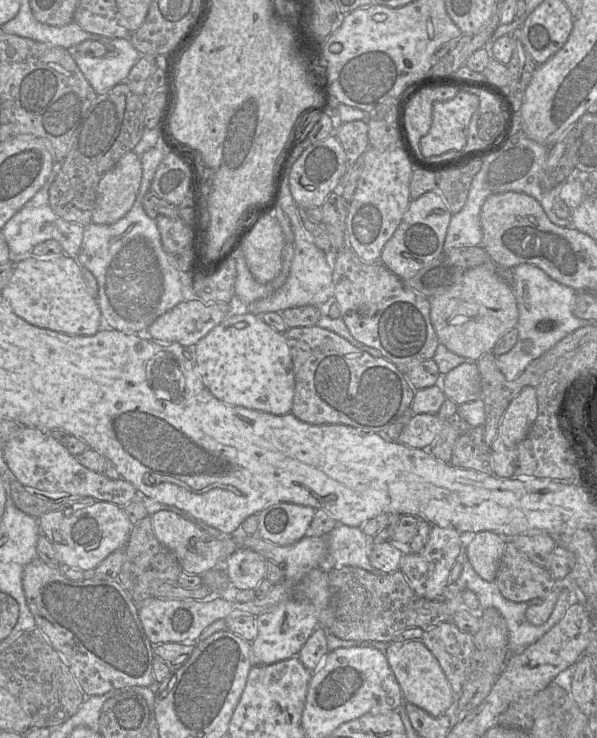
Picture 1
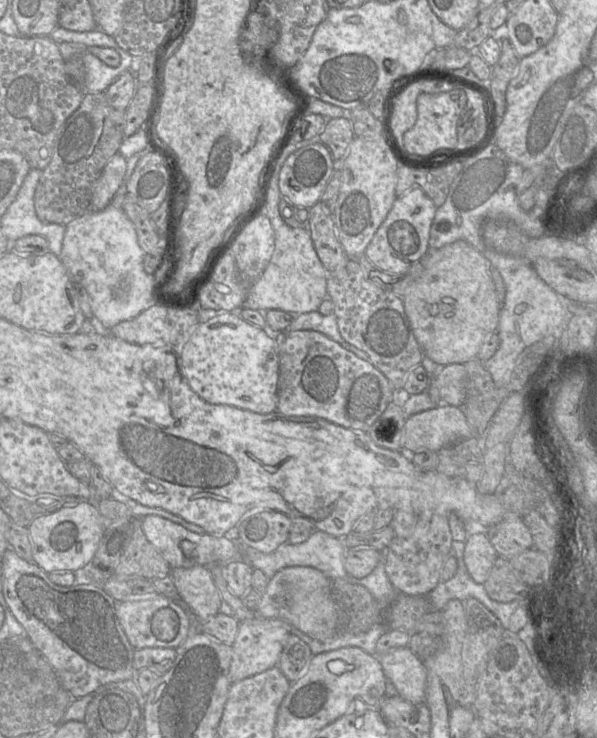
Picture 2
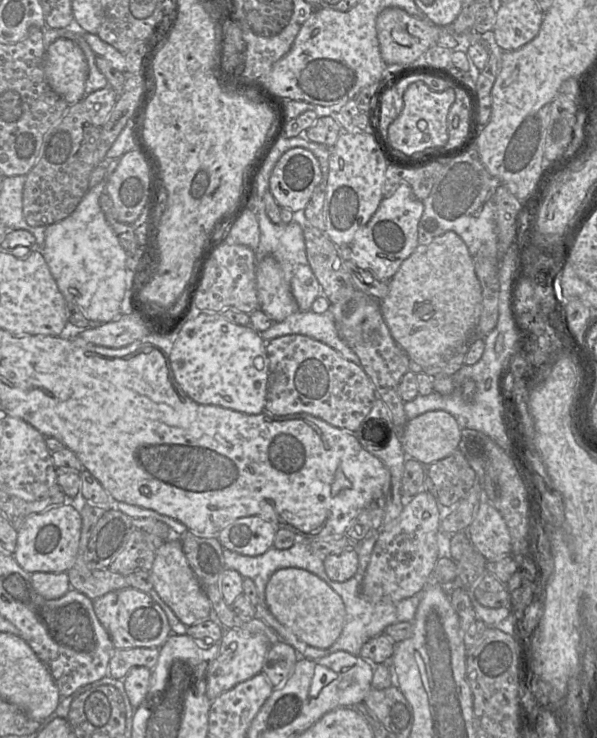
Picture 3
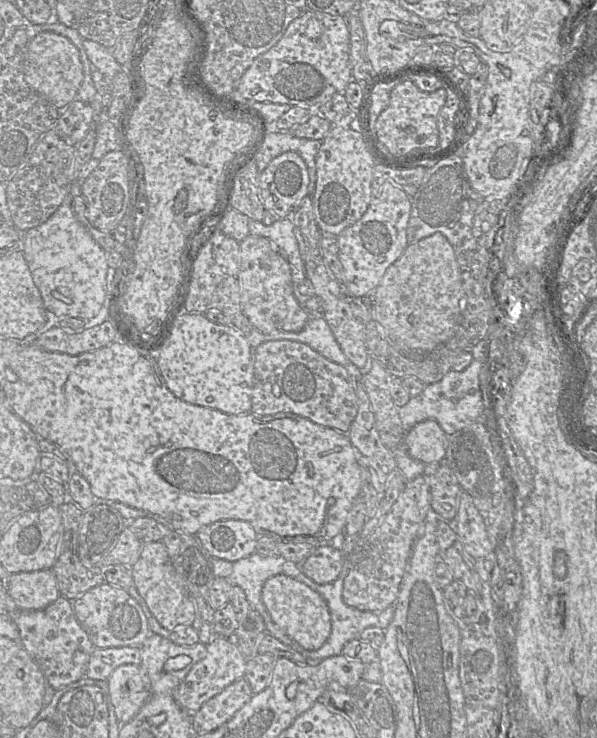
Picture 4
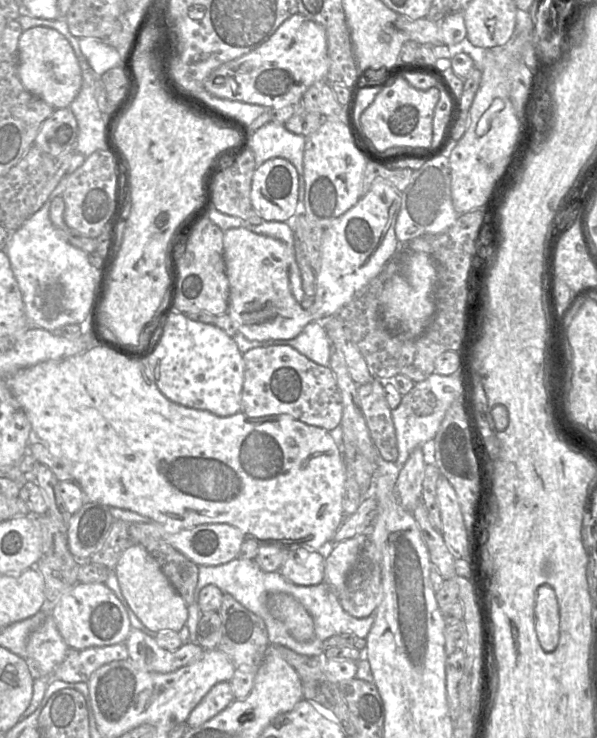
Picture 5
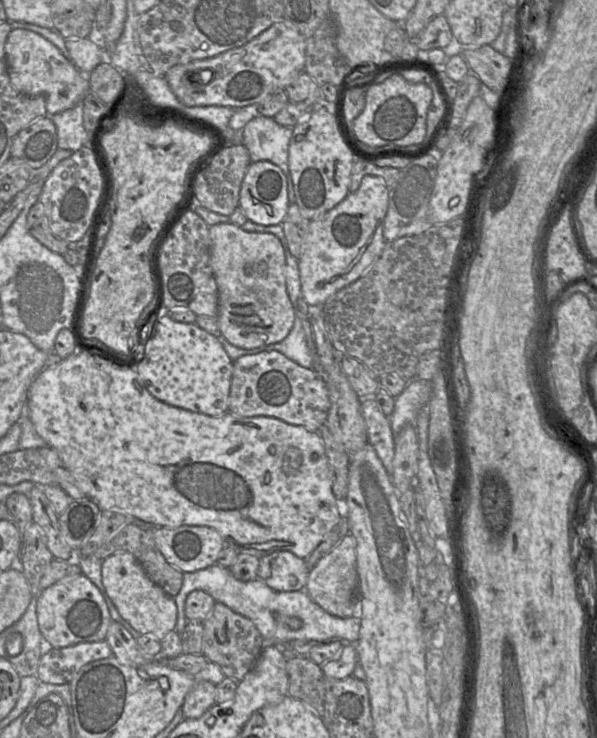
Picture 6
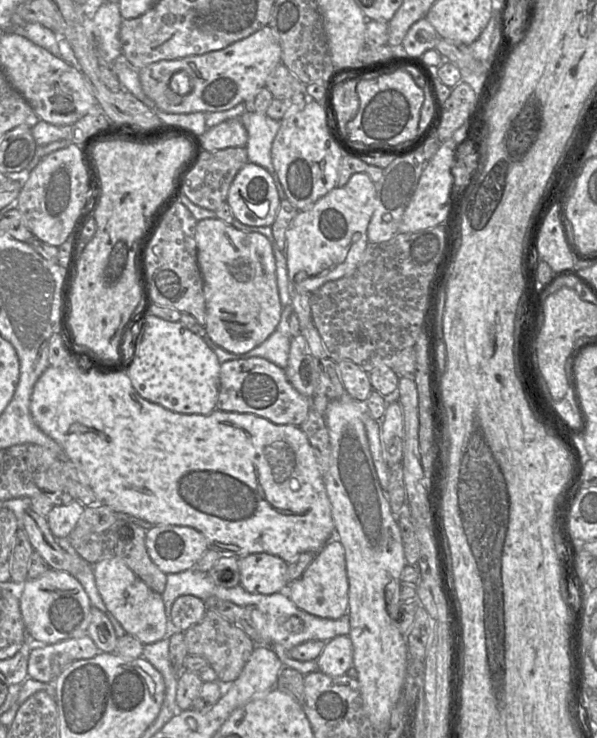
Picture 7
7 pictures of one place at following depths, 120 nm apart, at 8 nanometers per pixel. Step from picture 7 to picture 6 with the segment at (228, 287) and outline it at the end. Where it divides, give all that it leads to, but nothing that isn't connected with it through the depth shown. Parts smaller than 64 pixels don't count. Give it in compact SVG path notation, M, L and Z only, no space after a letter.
M230 222L209 226L210 265L218 287L218 325L232 345L253 349L281 342L293 328L295 306L289 299L285 277L285 253L280 240L267 232L247 232Z

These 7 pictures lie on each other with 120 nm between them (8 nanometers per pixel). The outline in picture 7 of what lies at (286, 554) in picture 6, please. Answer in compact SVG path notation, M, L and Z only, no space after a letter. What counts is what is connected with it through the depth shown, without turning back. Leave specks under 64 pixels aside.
M250 554L239 558L240 586L252 594L270 595L284 592L289 583L286 580L288 563L281 558L265 554Z

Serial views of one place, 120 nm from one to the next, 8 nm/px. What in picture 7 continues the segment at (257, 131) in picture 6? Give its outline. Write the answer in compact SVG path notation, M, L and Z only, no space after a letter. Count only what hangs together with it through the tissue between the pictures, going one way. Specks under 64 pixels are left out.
M246 111L240 120L248 134L248 141L245 146L248 161L262 166L271 174L273 179L278 178L272 162L271 148L279 130L280 121L270 118L265 113L249 111Z

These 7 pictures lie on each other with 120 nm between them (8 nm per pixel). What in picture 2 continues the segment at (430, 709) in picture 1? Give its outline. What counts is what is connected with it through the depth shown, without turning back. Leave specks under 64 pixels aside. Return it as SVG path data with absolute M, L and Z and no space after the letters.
M408 647L393 648L379 656L387 681L391 681L398 695L412 704L425 704L427 669L424 662Z

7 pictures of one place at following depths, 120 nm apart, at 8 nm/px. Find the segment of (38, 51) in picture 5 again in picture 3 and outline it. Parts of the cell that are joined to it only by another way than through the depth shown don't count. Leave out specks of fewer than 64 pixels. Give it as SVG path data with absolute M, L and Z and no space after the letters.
M59 38L46 46L44 73L51 89L70 106L86 96L88 64L74 41Z

